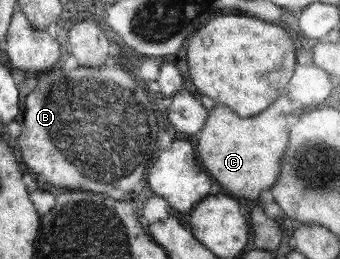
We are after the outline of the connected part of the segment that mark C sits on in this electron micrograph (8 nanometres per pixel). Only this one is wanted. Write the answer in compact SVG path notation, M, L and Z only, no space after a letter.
M283 95L263 115L251 119L241 119L230 107L217 105L209 110L205 127L201 129L199 139L199 159L219 183L229 189L233 195L257 199L261 191L271 189L279 175L279 159L289 143L289 125L287 113L291 111L291 101Z

